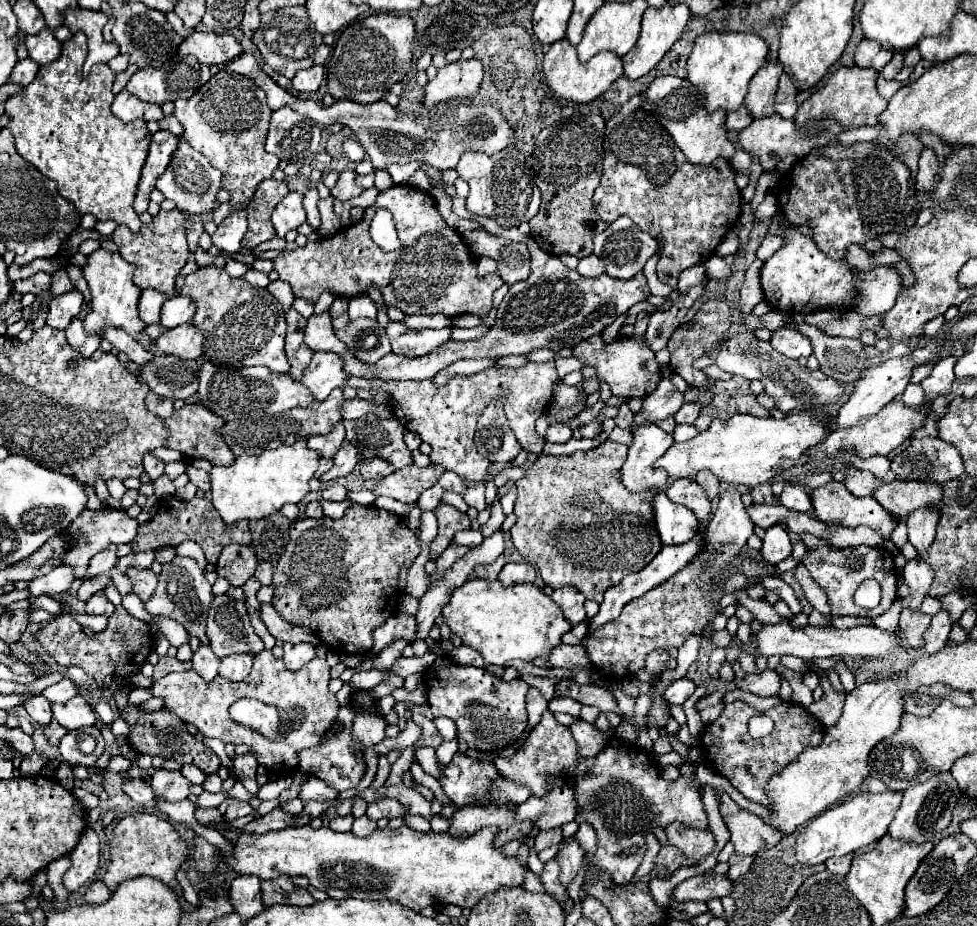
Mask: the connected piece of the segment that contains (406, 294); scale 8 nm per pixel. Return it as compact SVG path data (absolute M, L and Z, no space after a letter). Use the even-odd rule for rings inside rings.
M394 185L386 191L382 191L376 197L376 203L372 207L368 207L364 211L364 217L358 223L352 223L350 227L340 229L338 233L334 233L332 237L326 237L322 241L308 241L304 247L298 247L292 253L282 253L276 259L272 259L274 263L274 271L280 275L280 281L290 283L294 297L306 299L310 303L316 303L318 297L328 291L332 295L338 297L356 297L368 291L370 285L376 285L384 297L384 303L388 307L396 307L406 315L436 315L436 313L444 313L446 317L458 317L458 315L476 315L476 317L486 317L492 309L492 295L498 287L504 285L504 281L500 279L500 275L490 273L480 277L476 271L476 261L472 259L468 245L464 243L464 239L444 223L444 219L440 217L436 203L430 195L424 195L424 191L414 189L410 185ZM384 207L394 215L394 223L396 223L396 231L398 237L402 241L402 247L390 253L384 253L370 237L368 227L374 215L374 209Z

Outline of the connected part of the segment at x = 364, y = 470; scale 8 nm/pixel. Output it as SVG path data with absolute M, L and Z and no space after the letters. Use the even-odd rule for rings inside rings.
M364 459L360 463L360 473L364 479L382 479L386 475L390 475L394 469L392 465L388 465L388 461L380 461L380 459Z

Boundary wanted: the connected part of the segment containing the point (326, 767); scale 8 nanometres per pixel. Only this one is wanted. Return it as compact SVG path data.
M342 705L338 711L338 717L334 721L334 725L338 725L338 729L328 729L324 733L324 739L320 739L320 745L312 747L312 749L304 749L300 751L298 757L298 771L306 771L318 779L322 779L326 785L330 785L336 791L346 791L346 789L356 789L358 783L364 779L366 775L366 763L360 759L358 755L358 745L354 741L352 735L352 721L354 721L354 709L350 709L350 705Z

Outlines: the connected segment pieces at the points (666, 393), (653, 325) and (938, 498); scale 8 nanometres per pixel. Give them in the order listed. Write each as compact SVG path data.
M664 377L664 381L660 381L660 385L656 387L656 393L644 397L642 411L634 413L630 431L634 431L640 425L648 425L672 417L680 407L682 407L682 393L670 383L670 379Z
M698 285L698 287L692 287L688 289L686 295L680 295L672 307L668 311L656 311L650 315L648 319L648 329L646 329L646 345L656 353L660 349L666 347L670 335L678 329L678 325L684 321L684 315L688 313L688 309L692 307L692 303L700 297L704 285Z
M892 481L882 485L874 499L892 515L896 521L906 521L908 515L916 509L924 507L940 507L942 505L942 487L930 483L906 483Z

